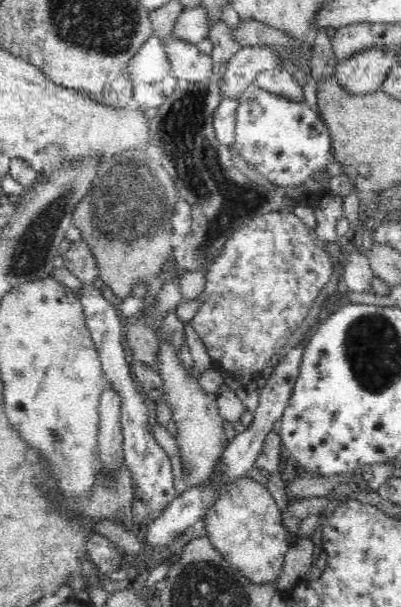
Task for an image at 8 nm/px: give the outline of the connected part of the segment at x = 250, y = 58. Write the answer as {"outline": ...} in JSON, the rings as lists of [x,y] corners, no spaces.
{"outline":[[[242,47],[227,60],[219,82],[219,90],[225,98],[239,98],[263,70],[279,68],[282,59],[277,52],[264,47]]]}

